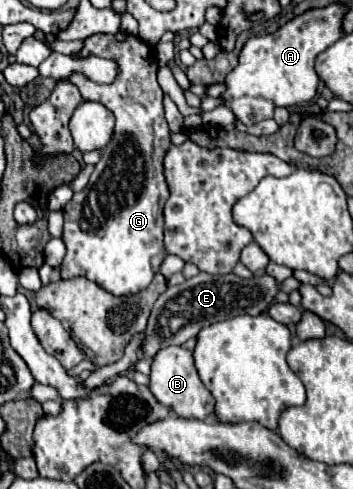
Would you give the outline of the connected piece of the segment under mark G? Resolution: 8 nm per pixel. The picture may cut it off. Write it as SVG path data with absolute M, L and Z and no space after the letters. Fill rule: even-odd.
M118 32L118 34L92 34L84 40L84 46L78 54L78 58L86 56L100 56L114 60L118 64L118 74L112 84L96 84L84 74L74 72L68 76L68 82L72 82L84 100L96 100L102 102L108 110L116 116L116 128L110 144L102 150L100 162L94 166L94 172L90 176L90 182L86 184L84 192L74 194L74 198L64 206L64 242L66 242L66 256L60 266L60 276L64 280L84 276L104 290L112 292L114 296L132 296L140 290L144 290L154 274L158 272L166 250L164 250L164 208L170 192L164 172L162 172L162 158L170 144L170 130L164 120L164 108L162 98L164 92L158 86L156 72L158 72L158 60L154 54L154 48L150 48L144 40L138 36ZM154 158L160 158L160 168L154 166Z

